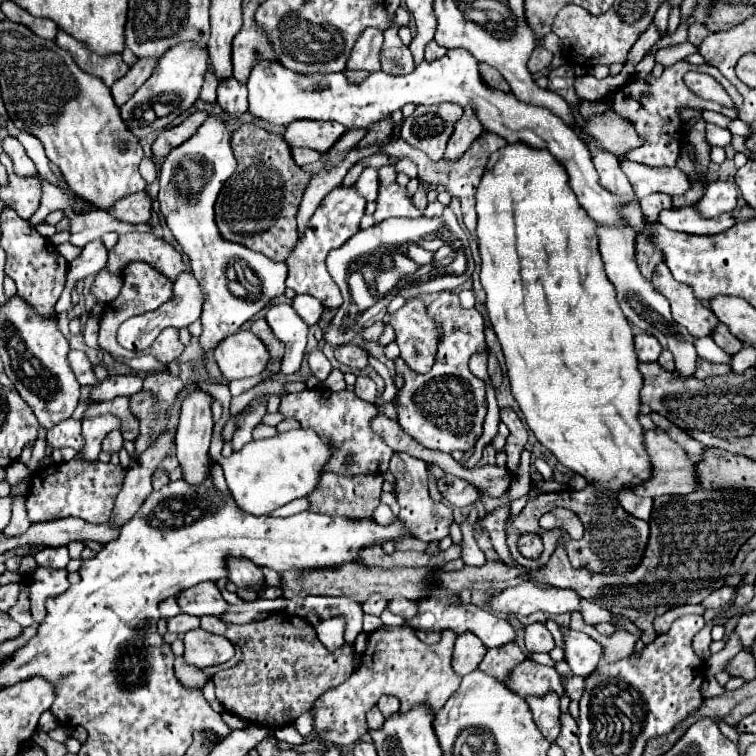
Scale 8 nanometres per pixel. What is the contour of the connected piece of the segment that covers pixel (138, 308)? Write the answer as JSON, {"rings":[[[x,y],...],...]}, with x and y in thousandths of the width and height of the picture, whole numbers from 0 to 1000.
{"rings":[[[173,347],[165,357],[163,357],[163,381],[160,381],[160,389],[144,399],[139,405],[139,413],[136,413],[136,423],[134,423],[134,437],[131,437],[131,460],[142,468],[147,468],[149,474],[179,474],[184,468],[176,468],[165,460],[160,460],[155,455],[155,447],[152,447],[152,439],[157,434],[160,426],[165,426],[168,421],[173,418],[181,418],[187,413],[197,413],[197,410],[208,410],[216,399],[221,399],[226,394],[226,370],[213,362],[210,357],[205,357],[202,352],[197,352],[194,347]]]}

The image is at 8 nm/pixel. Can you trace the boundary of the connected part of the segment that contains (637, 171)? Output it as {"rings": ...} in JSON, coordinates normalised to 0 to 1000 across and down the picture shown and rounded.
{"rings":[[[824,212],[821,225],[832,235],[837,254],[845,262],[864,257],[864,254],[896,259],[896,257],[903,257],[906,251],[911,251],[911,235],[896,220],[890,220],[890,222],[861,222],[853,217]]]}

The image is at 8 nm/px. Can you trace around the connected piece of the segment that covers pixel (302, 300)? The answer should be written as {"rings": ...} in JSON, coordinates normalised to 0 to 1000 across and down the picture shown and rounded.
{"rings":[[[406,389],[390,392],[390,394],[388,394],[388,407],[390,407],[390,413],[393,413],[406,429],[422,426],[422,418],[425,418],[425,413],[427,413],[427,402],[425,402],[419,394],[406,392]]]}

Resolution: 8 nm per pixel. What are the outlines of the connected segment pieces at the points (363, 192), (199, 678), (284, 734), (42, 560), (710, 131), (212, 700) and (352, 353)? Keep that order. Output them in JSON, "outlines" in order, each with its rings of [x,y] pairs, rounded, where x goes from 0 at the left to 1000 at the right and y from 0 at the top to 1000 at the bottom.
{"outlines":[[[[483,222],[470,241],[470,251],[475,259],[480,259],[487,267],[496,267],[499,263],[499,225],[496,222]]],[[[231,873],[231,892],[234,892],[234,897],[237,897],[237,902],[239,905],[245,905],[245,907],[263,907],[263,910],[269,910],[269,905],[274,902],[274,892],[269,892],[263,884],[255,884],[255,881],[250,881],[250,878],[245,878],[242,873]]],[[[374,960],[374,963],[369,963],[369,966],[366,966],[366,979],[377,979],[377,981],[390,984],[390,987],[401,984],[401,974],[396,974],[388,960]]],[[[89,722],[78,725],[54,725],[46,730],[46,741],[52,749],[65,749],[65,751],[86,751],[91,743],[91,730]]],[[[935,164],[935,177],[933,180],[935,180],[938,193],[964,193],[967,190],[967,175],[962,169]]],[[[276,899],[276,902],[271,905],[271,910],[269,910],[269,921],[271,921],[271,926],[279,931],[282,939],[295,942],[295,937],[290,934],[290,929],[287,929],[287,923],[284,923],[284,907],[282,907],[282,899]]],[[[464,452],[446,458],[443,474],[467,489],[480,489],[488,481],[488,466],[472,455],[464,455]]]]}

